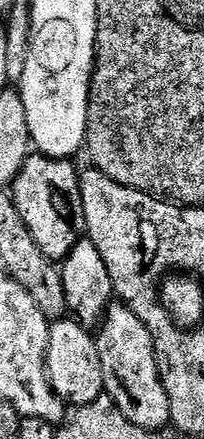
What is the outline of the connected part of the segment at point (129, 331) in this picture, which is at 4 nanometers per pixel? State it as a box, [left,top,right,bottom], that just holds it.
[96,301,163,401]

